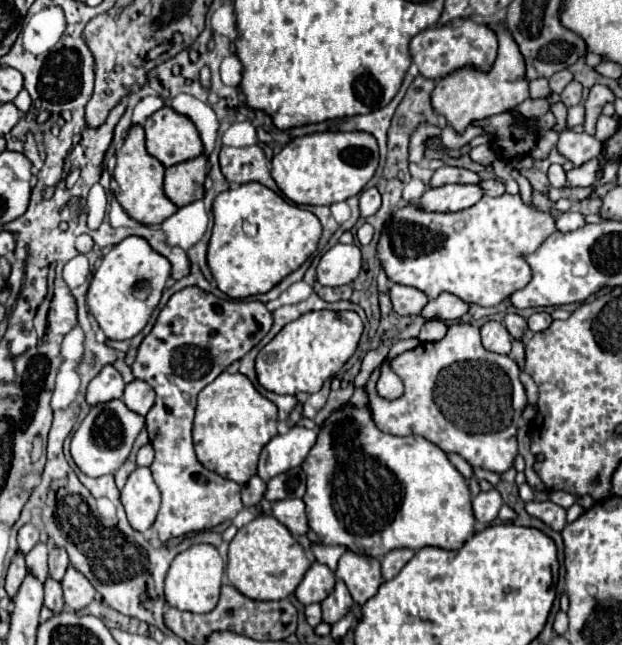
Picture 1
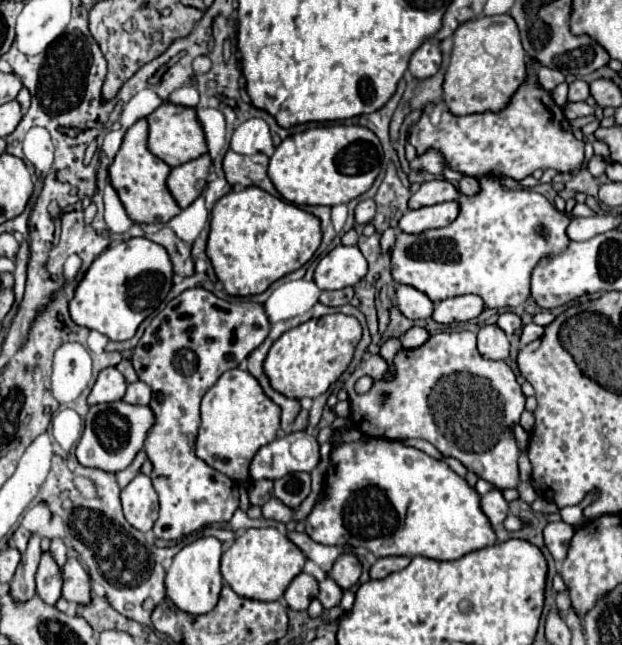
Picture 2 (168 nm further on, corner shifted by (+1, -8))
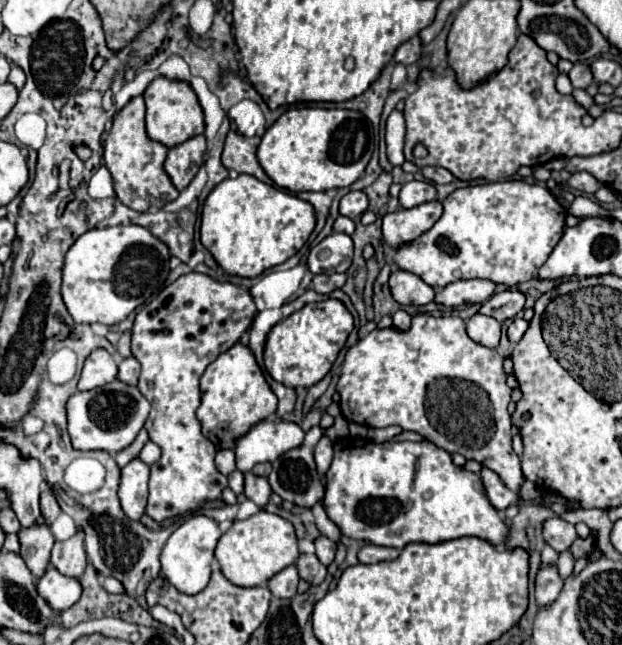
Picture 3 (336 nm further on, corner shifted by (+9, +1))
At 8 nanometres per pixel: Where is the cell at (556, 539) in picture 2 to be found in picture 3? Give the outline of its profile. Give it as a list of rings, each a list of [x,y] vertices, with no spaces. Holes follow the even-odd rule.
[[[550,518],[546,524],[542,524],[542,538],[548,546],[552,546],[556,552],[564,552],[572,546],[572,542],[578,538],[572,524],[568,524],[562,518]]]

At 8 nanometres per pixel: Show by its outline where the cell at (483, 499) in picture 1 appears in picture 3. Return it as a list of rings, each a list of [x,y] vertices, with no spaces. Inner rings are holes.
[[[482,468],[480,476],[482,476],[482,484],[484,484],[484,490],[486,490],[486,496],[488,496],[490,504],[492,504],[498,512],[504,512],[510,504],[518,502],[518,496],[516,496],[510,488],[506,488],[506,486],[502,484],[502,480],[498,478],[498,474],[494,474],[494,472],[488,470],[488,468]]]

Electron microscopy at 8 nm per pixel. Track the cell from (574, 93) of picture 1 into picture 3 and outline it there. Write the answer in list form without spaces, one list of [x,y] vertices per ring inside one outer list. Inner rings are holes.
[[[574,64],[574,68],[568,72],[568,78],[574,88],[588,88],[594,82],[592,72],[586,64]]]

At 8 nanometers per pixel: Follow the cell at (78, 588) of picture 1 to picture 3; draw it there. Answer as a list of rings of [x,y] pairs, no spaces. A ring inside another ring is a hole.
[[[76,532],[66,542],[56,542],[52,548],[52,560],[50,564],[62,572],[62,576],[80,578],[86,568],[86,552],[84,552],[84,536],[82,532]]]

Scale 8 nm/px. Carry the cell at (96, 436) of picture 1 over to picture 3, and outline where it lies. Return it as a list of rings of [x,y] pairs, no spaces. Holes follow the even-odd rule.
[[[114,380],[102,388],[76,392],[68,400],[68,432],[72,446],[76,450],[104,450],[118,454],[134,442],[138,432],[144,428],[146,416],[150,412],[150,402],[140,394],[136,386],[128,386],[120,380]]]

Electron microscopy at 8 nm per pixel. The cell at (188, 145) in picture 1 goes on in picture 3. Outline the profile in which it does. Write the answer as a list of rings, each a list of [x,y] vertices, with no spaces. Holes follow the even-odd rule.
[[[158,76],[144,92],[146,102],[146,134],[150,140],[164,144],[166,148],[174,148],[198,134],[204,132],[204,114],[198,104],[196,94],[186,82],[168,80]]]

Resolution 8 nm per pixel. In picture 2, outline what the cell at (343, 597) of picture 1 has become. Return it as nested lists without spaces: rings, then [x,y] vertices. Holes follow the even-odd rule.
[[[326,575],[324,579],[318,581],[318,601],[324,605],[324,609],[330,609],[334,605],[340,603],[340,597],[342,597],[342,589],[334,583],[334,579],[330,575]]]

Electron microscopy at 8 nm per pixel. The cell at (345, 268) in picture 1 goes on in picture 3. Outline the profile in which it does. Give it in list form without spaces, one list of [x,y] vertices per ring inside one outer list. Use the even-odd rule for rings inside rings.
[[[330,234],[320,244],[310,250],[310,266],[312,274],[322,272],[346,272],[352,264],[354,244],[348,234]]]

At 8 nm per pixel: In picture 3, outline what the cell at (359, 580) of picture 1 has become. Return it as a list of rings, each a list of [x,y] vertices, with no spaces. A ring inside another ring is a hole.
[[[320,536],[316,542],[314,542],[314,546],[316,546],[316,556],[318,556],[318,560],[324,564],[324,566],[330,566],[332,562],[334,562],[334,558],[336,558],[336,542],[332,542],[330,538],[326,538],[326,536]]]

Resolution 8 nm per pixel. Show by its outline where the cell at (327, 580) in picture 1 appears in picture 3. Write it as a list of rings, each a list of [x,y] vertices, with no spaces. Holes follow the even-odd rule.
[[[288,566],[268,580],[268,588],[270,588],[272,596],[276,596],[276,598],[290,598],[290,596],[294,596],[294,592],[298,588],[298,580],[300,580],[298,568]]]

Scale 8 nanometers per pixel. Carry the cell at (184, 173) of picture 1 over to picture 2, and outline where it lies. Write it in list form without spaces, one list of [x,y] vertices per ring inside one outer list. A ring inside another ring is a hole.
[[[204,153],[198,159],[182,163],[170,171],[168,189],[182,209],[186,209],[186,205],[190,205],[204,191],[208,183],[206,179],[210,173],[210,165],[212,159],[208,153]]]

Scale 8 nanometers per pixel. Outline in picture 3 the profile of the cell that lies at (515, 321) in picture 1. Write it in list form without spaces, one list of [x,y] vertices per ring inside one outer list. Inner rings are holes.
[[[518,290],[498,292],[480,306],[480,314],[492,316],[498,322],[504,322],[508,318],[514,318],[524,308],[524,300],[526,300],[524,294]]]

